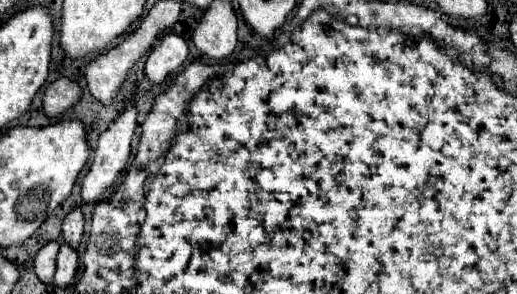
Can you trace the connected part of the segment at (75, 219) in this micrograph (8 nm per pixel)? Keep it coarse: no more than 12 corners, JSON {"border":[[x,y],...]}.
{"border":[[73,208],[63,220],[65,242],[79,246],[83,236],[83,212]]}

